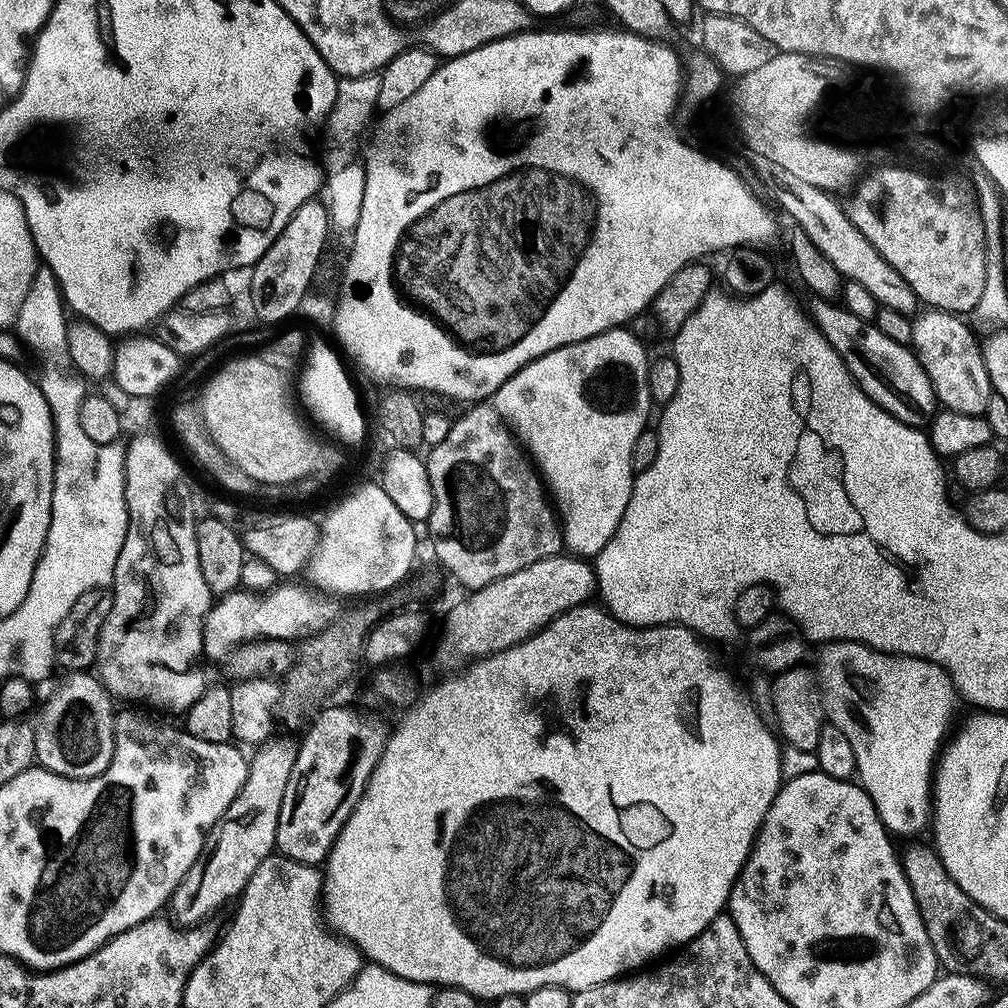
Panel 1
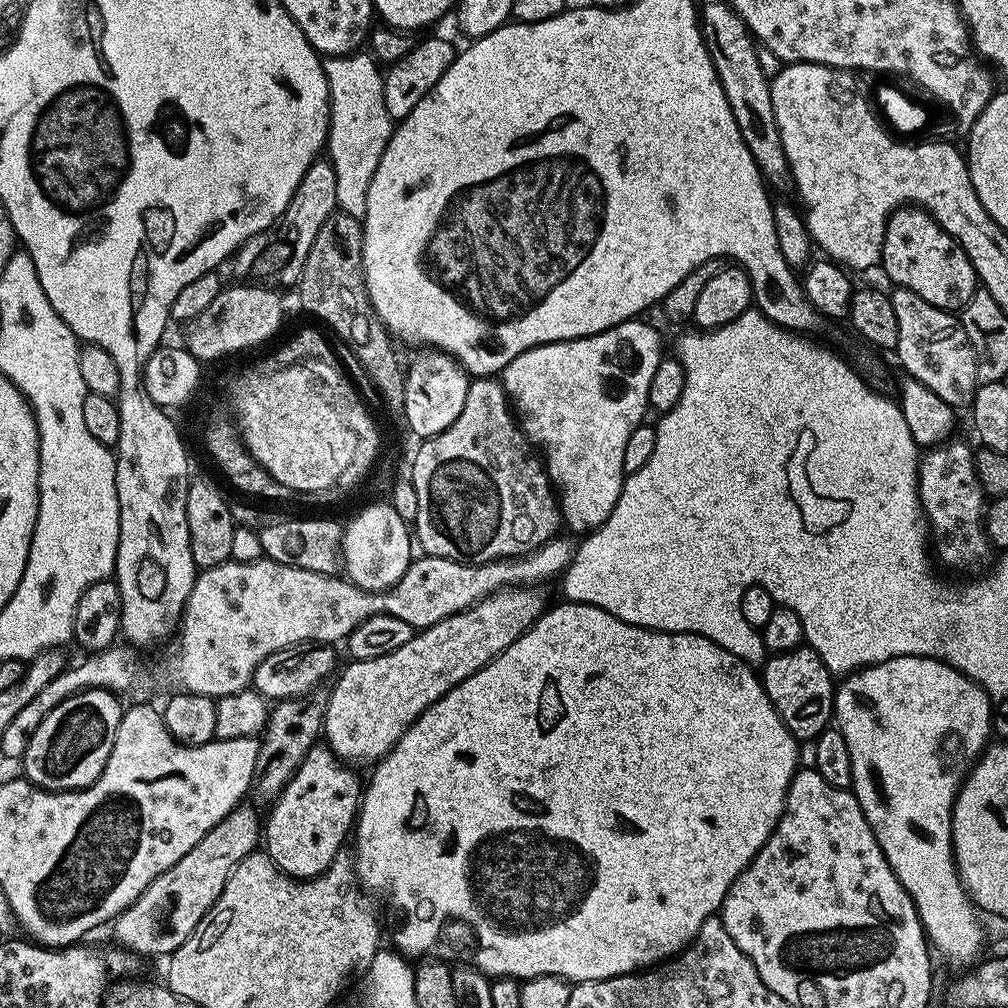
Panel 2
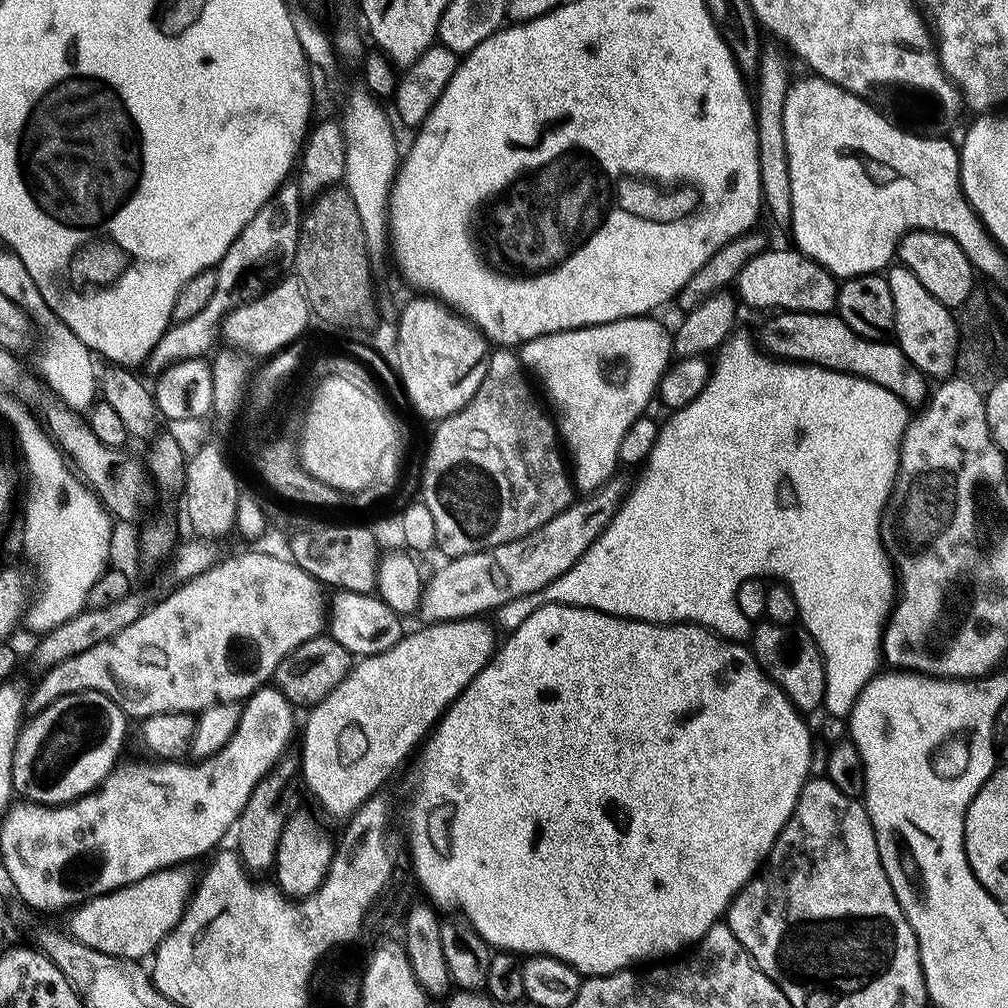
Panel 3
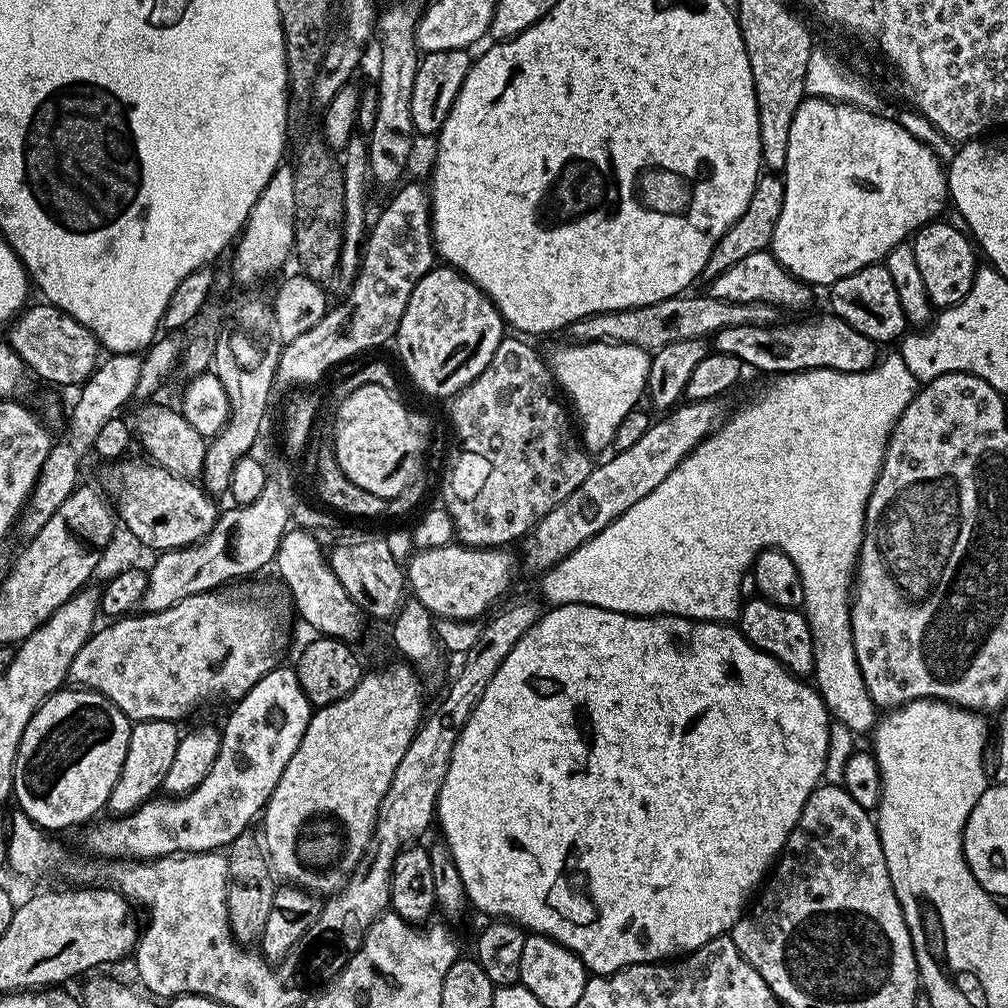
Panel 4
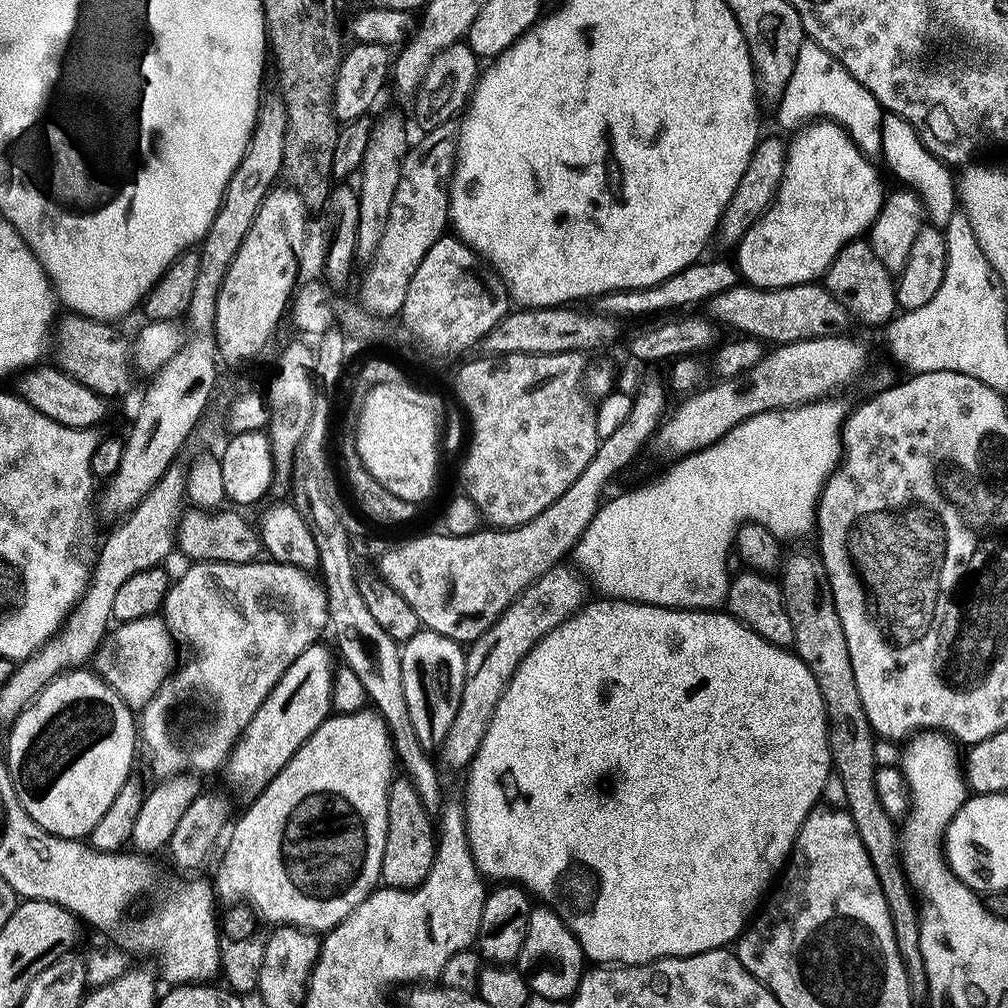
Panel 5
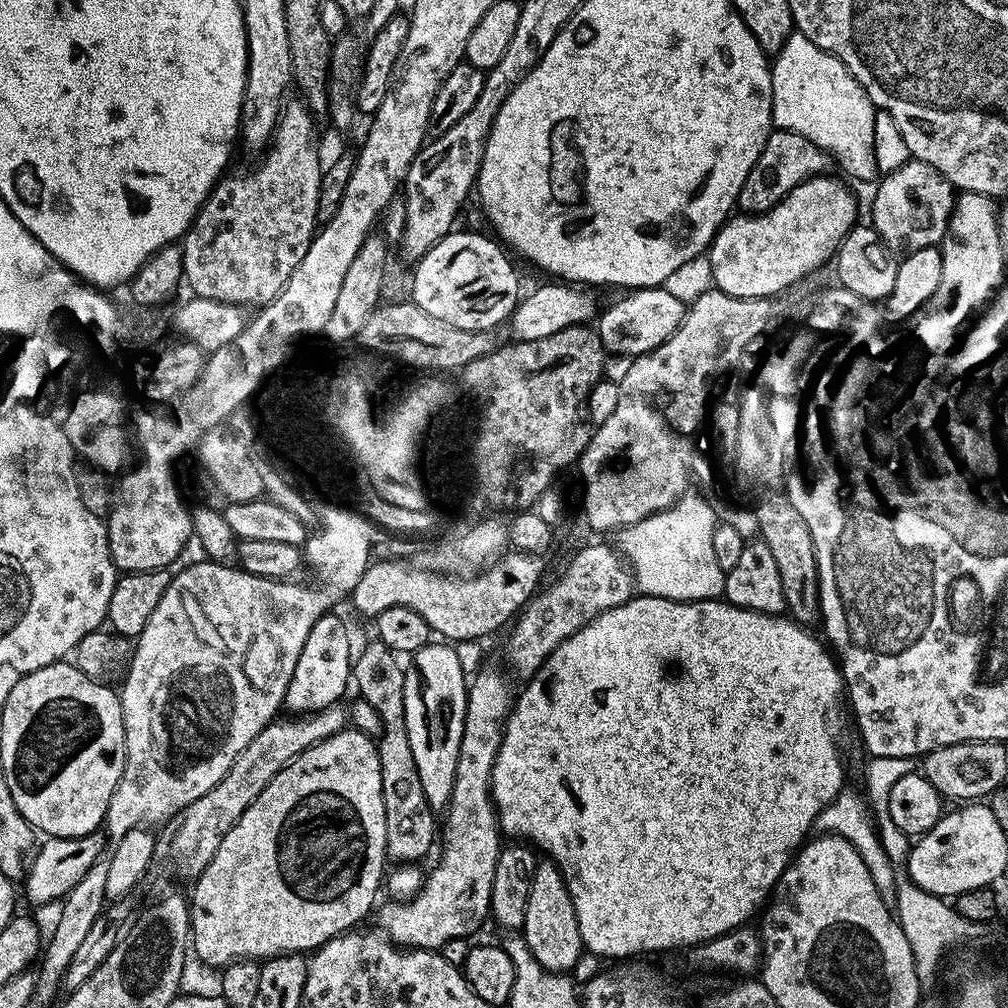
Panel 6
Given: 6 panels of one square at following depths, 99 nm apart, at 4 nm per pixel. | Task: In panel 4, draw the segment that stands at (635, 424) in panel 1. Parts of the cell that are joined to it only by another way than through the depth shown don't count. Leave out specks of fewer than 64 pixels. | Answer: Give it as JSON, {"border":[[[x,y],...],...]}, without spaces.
{"border":[[[613,340],[589,344],[564,342],[561,348],[553,350],[550,355],[552,375],[578,421],[579,439],[589,453],[612,448],[612,439],[622,418],[633,412],[645,395],[650,364],[645,349],[633,344],[615,344]]]}

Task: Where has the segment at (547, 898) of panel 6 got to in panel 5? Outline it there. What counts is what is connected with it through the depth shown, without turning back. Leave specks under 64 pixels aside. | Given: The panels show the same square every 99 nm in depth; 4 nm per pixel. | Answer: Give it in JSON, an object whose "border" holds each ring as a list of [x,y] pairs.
{"border":[[[550,906],[533,907],[528,916],[527,936],[520,951],[519,967],[526,971],[529,991],[544,999],[567,1001],[578,990],[586,971],[586,957],[575,934]]]}

